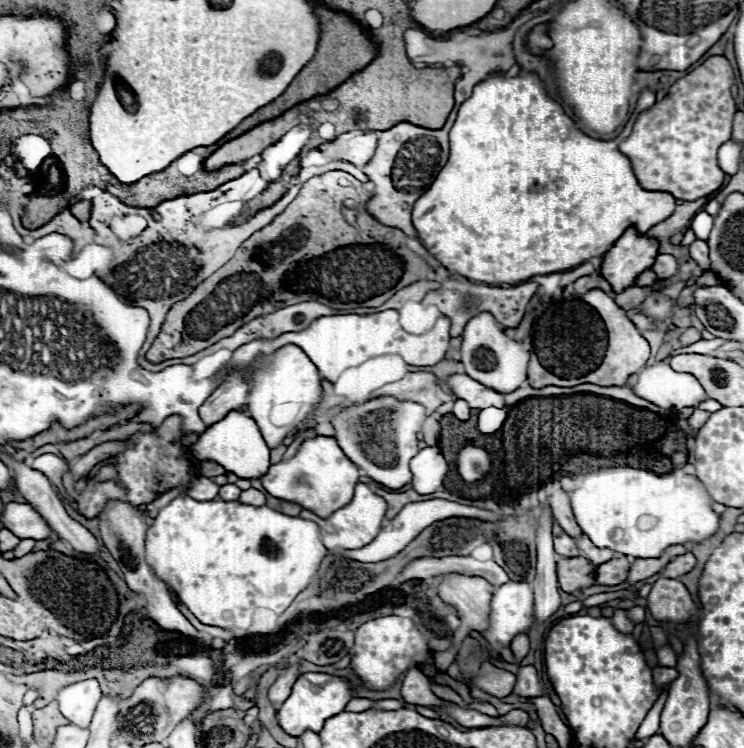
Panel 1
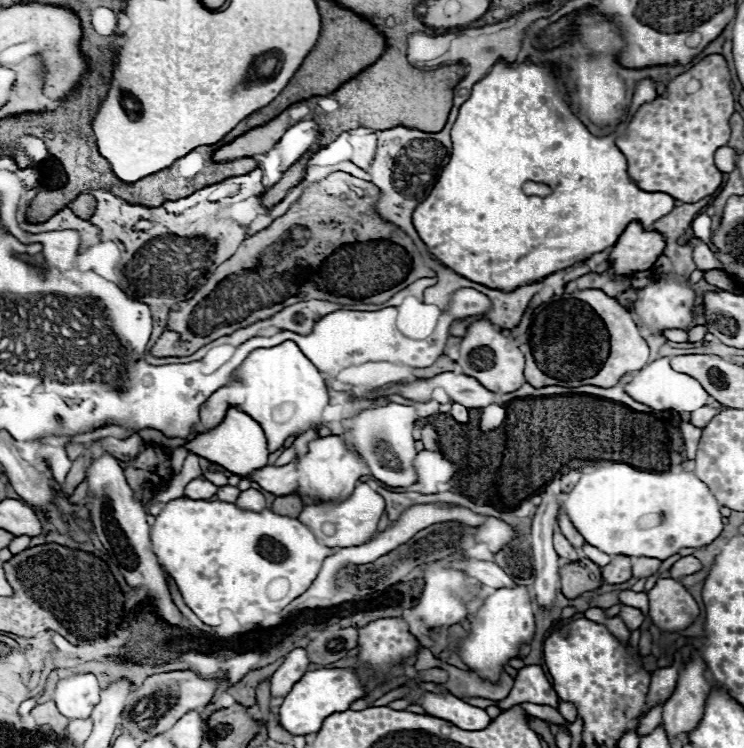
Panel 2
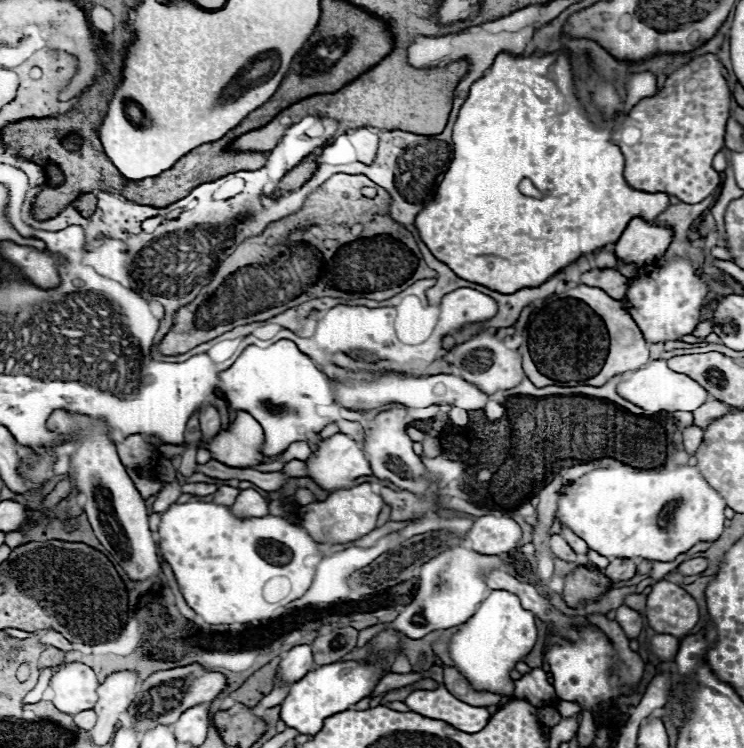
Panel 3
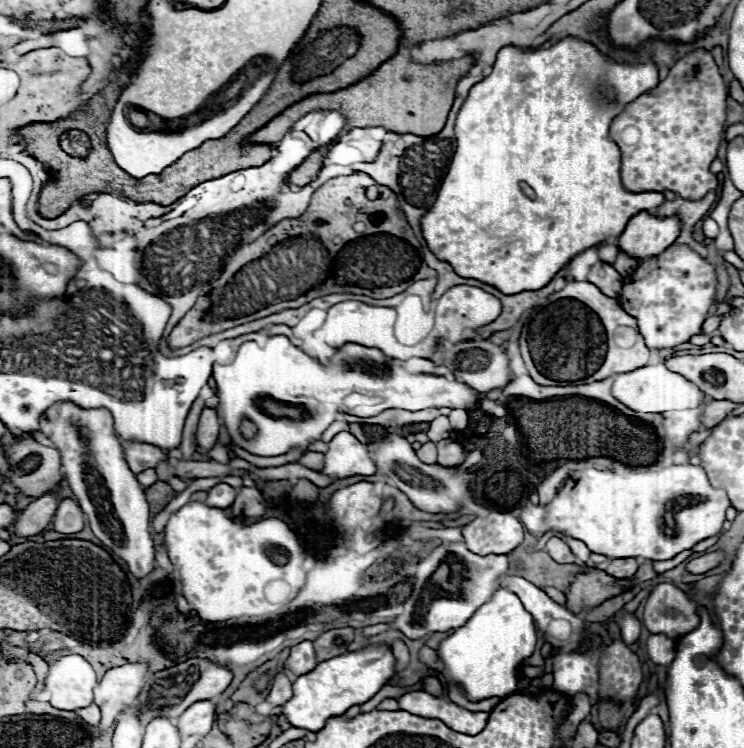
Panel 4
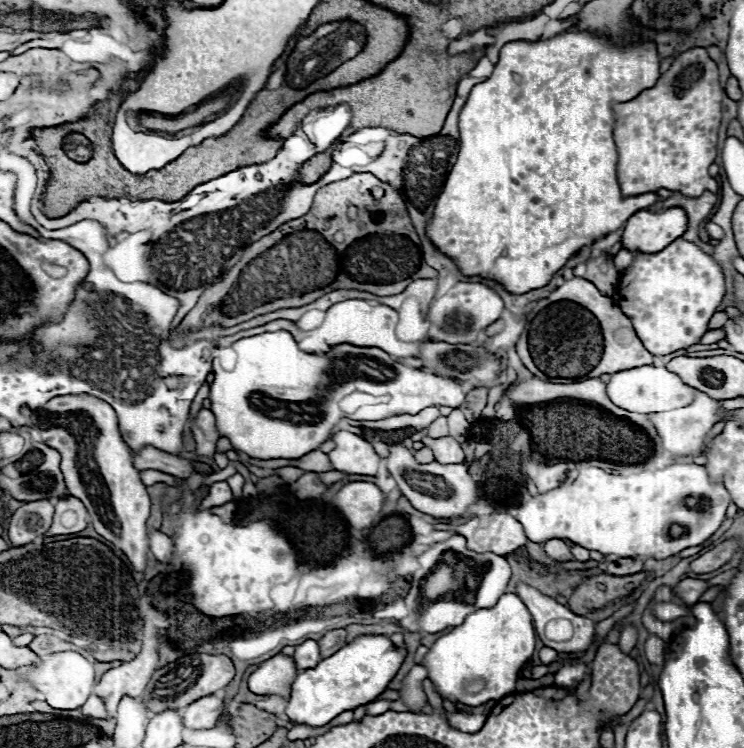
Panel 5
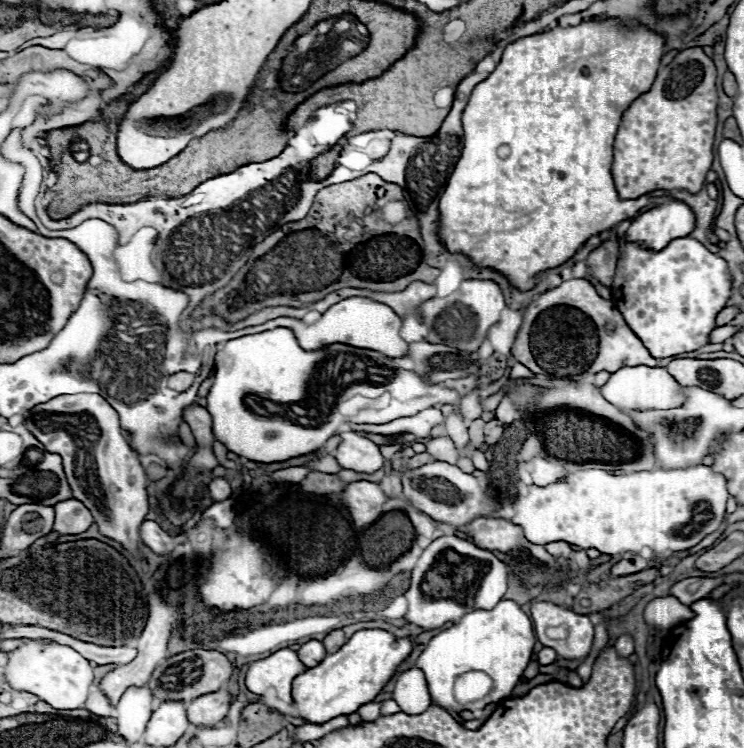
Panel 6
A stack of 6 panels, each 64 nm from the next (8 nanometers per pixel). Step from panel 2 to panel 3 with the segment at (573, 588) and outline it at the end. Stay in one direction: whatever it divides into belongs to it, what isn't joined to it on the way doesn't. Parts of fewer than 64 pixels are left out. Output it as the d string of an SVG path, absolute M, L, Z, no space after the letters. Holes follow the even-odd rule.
M584 564L574 568L564 578L564 600L570 608L578 606L582 600L596 600L610 588L610 580L594 564Z

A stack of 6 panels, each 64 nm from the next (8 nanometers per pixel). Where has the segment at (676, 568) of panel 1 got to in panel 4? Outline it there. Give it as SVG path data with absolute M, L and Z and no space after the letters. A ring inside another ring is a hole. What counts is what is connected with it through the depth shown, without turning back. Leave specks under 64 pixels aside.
M724 552L704 554L704 556L700 556L700 558L690 560L690 562L686 564L686 570L688 570L690 574L704 574L704 572L712 570L714 566L718 566L718 564L722 562L722 558L724 558Z

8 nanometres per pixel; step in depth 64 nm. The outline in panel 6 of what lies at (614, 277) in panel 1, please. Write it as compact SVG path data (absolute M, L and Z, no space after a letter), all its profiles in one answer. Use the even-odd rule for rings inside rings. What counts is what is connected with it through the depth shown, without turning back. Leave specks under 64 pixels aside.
M676 200L632 218L632 224L624 236L626 242L636 242L650 250L662 250L670 240L688 236L694 230L694 212Z

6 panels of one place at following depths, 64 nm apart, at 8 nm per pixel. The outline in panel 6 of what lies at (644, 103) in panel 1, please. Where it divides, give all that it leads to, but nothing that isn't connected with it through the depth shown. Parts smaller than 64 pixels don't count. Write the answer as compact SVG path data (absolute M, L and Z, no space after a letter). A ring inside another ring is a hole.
M616 18L608 20L598 20L598 22L580 22L578 26L568 26L568 28L554 28L552 32L542 32L534 36L520 38L512 44L506 46L500 64L496 70L482 80L474 92L470 94L468 106L462 112L462 128L464 128L464 148L462 154L454 166L454 172L448 178L446 190L440 198L438 212L440 212L440 222L438 222L438 238L450 252L460 252L466 258L470 258L478 268L490 268L500 272L502 276L508 278L508 282L518 288L518 290L530 290L538 284L538 276L550 268L556 268L570 260L576 250L592 236L616 228L622 220L634 218L650 200L648 194L636 198L636 200L620 200L614 180L612 180L612 148L614 148L614 136L622 118L622 112L642 94L648 92L650 86L654 84L654 76L658 74L660 68L660 58L664 54L664 38L656 32L650 32L644 26L636 28L624 28Z

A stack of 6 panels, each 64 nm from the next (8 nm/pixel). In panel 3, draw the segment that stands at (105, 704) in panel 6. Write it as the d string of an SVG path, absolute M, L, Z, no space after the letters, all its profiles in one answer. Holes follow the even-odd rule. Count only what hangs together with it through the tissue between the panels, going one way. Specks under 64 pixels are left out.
M86 710L86 712L80 712L80 714L74 716L74 726L78 726L80 732L92 730L94 724L96 724L96 714L94 714L94 710Z

